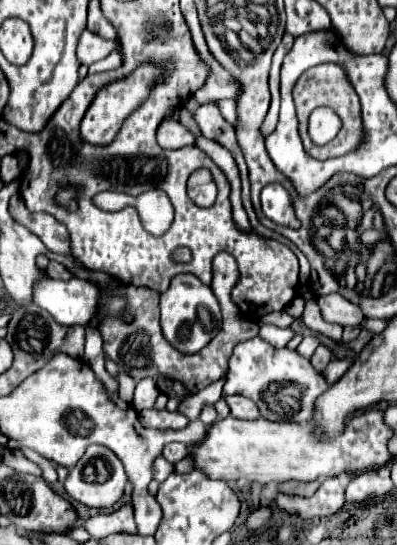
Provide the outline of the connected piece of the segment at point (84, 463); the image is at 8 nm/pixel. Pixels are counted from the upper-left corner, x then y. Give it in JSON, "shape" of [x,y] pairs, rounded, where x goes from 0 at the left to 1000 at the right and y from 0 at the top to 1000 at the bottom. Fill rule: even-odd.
{"shape":[[[232,817],[227,824],[217,824],[212,839],[171,864],[171,875],[161,883],[161,897],[181,916],[191,916],[207,927],[282,930],[292,919],[307,916],[317,883],[322,883],[322,875],[312,868],[307,846],[277,824],[252,820],[252,817]]]}

